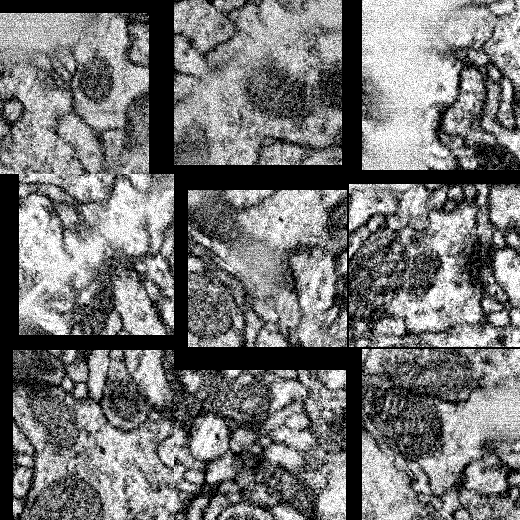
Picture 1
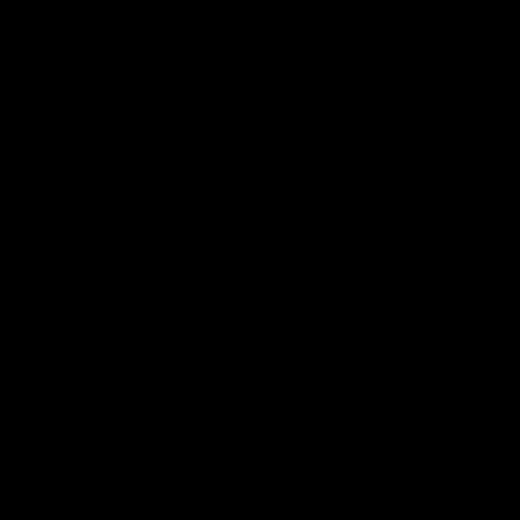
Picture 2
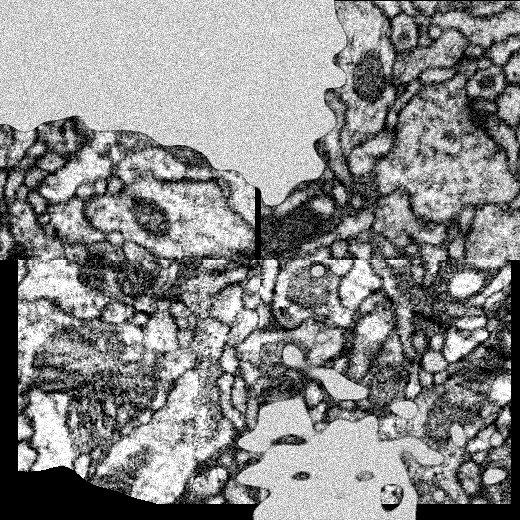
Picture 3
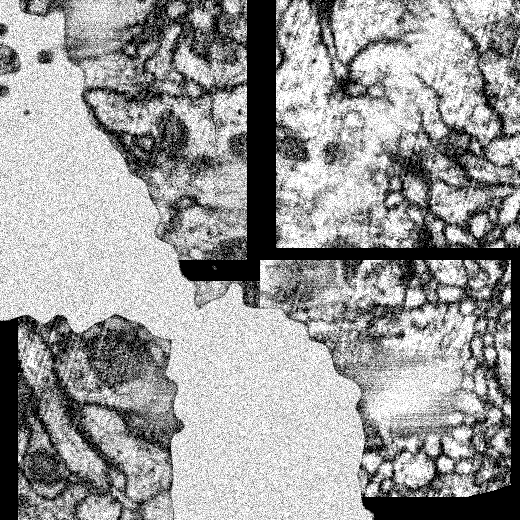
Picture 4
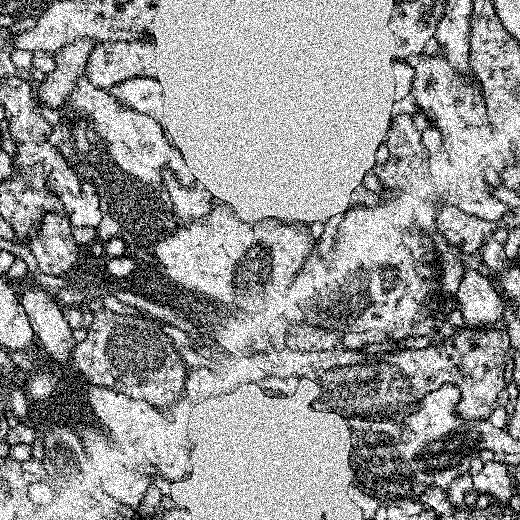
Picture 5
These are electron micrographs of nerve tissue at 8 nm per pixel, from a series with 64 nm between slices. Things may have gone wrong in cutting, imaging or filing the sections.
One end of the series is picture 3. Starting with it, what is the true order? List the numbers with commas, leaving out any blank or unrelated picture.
3, 1, 4, 5

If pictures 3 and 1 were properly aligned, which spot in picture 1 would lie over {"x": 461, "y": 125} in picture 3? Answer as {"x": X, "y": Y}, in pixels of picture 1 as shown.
{"x": 27, "y": 134}

